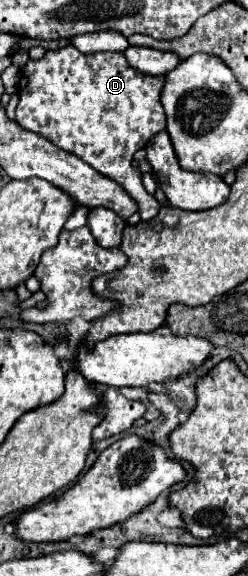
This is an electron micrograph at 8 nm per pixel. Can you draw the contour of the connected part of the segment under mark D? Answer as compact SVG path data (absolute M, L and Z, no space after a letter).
M72 45L46 51L42 59L28 59L20 73L18 83L18 107L16 107L16 121L44 139L52 141L56 147L66 149L68 153L80 157L98 173L114 179L120 183L136 201L140 201L140 217L142 221L150 221L158 215L160 203L154 195L148 195L138 169L132 167L132 157L138 149L142 149L156 133L166 129L166 115L160 103L160 93L164 89L162 75L144 75L132 65L128 65L124 53L90 53L84 55L76 51Z

